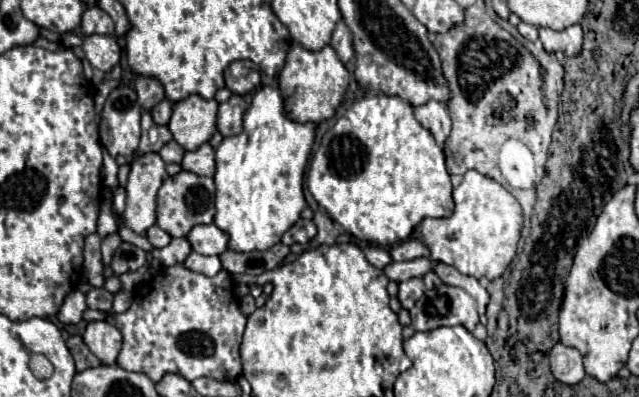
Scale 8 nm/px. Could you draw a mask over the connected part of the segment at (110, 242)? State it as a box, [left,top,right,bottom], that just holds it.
[101,232,121,264]

